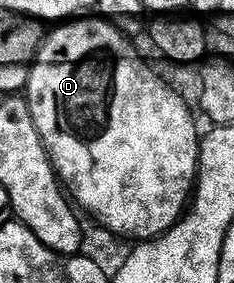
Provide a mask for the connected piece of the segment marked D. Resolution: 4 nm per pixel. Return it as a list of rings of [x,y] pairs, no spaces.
[[[76,16],[71,20],[61,21],[45,33],[44,40],[40,44],[40,51],[36,53],[36,60],[28,72],[26,97],[30,116],[34,116],[34,128],[38,128],[38,136],[42,136],[42,144],[56,170],[56,177],[60,179],[63,189],[71,195],[75,205],[81,211],[89,210],[87,213],[93,219],[98,220],[101,226],[112,230],[113,233],[123,236],[125,239],[155,238],[156,235],[163,234],[165,230],[170,229],[185,213],[186,203],[194,189],[196,168],[200,157],[200,143],[198,133],[196,134],[196,122],[192,119],[193,111],[182,100],[182,96],[178,96],[178,92],[174,92],[174,88],[170,88],[164,83],[163,77],[157,71],[155,74],[144,63],[147,62],[145,55],[136,49],[133,39],[129,35],[107,22],[105,18],[88,17],[92,16]]]

